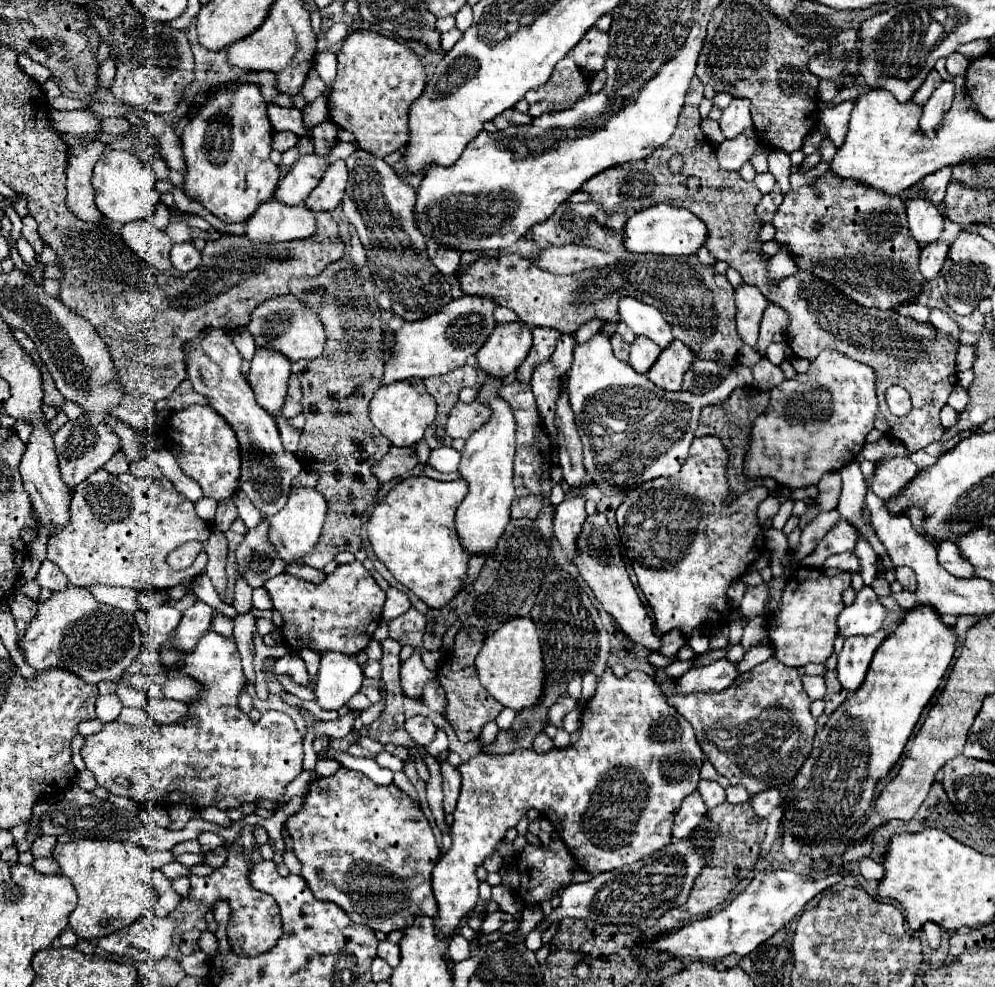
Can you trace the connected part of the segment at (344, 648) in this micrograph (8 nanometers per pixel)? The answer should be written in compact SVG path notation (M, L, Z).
M359 561L339 565L319 585L289 573L281 573L269 579L265 589L269 591L275 609L285 619L281 627L283 641L295 649L309 647L317 653L339 651L345 655L357 655L363 651L373 639L385 603L385 591Z

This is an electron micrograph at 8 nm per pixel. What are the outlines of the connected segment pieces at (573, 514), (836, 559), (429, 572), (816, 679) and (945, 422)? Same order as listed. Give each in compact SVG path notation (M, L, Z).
M569 497L563 503L559 503L555 507L555 519L553 519L553 529L555 535L561 543L561 547L565 549L565 553L571 557L573 549L575 549L575 541L577 535L583 527L587 513L585 513L585 497Z
M853 551L839 553L827 559L827 563L821 567L823 575L839 575L841 571L859 571L859 561Z
M425 475L399 481L375 507L367 535L375 555L391 575L411 589L423 603L443 609L463 587L469 569L469 551L461 545L455 529L455 511L467 495L463 479L435 481Z
M805 675L805 693L811 699L823 699L825 695L825 681L821 675Z
M945 405L945 407L941 409L941 425L943 425L945 429L949 429L949 427L953 427L955 423L957 423L957 411L953 411L953 407Z

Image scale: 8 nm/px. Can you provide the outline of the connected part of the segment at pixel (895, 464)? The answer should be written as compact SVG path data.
M893 457L893 459L883 459L877 463L877 471L871 483L871 489L875 495L881 499L889 501L895 499L905 487L909 487L911 479L917 477L919 469L911 459L905 457Z

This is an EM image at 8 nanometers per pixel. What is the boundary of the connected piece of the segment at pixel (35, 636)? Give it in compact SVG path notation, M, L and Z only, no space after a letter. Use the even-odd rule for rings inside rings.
M67 585L67 591L55 591L51 599L39 603L37 617L27 627L21 647L25 661L35 671L63 667L95 685L125 673L131 661L139 655L141 631L135 629L133 614L99 603L93 593L83 587Z

